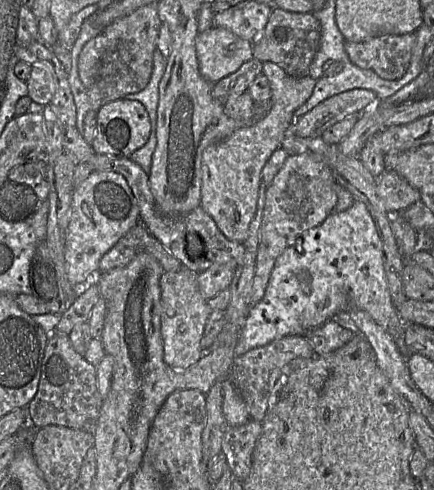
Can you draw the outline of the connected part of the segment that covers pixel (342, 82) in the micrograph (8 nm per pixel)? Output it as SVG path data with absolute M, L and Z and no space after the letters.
M319 43L319 48L309 67L308 74L309 77L316 81L316 84L310 98L295 110L296 118L334 95L352 89L360 89L360 85L358 85L360 77L352 77L355 75L353 63L332 63L329 68L325 68L327 64L324 64L324 62L328 59L329 58L324 55L324 51L322 51L322 47Z

